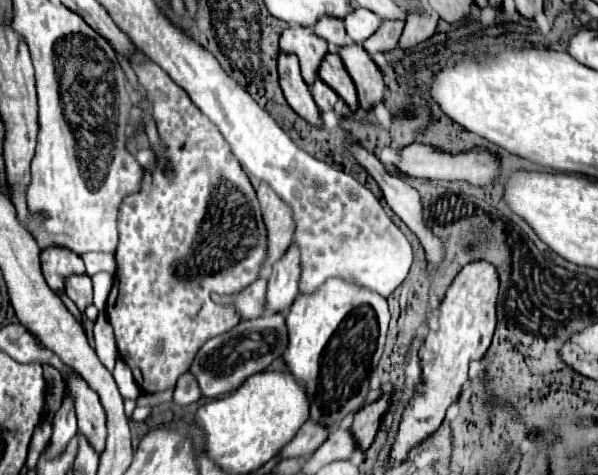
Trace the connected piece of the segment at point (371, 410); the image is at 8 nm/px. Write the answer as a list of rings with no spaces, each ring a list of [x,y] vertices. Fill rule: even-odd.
[[[384,395],[382,399],[374,401],[372,405],[360,409],[356,415],[354,415],[354,421],[352,421],[352,433],[354,433],[354,439],[356,439],[356,445],[360,451],[366,451],[370,447],[370,443],[374,441],[374,435],[378,431],[378,423],[380,423],[380,417],[384,415],[386,407],[388,407],[388,401],[390,397]]]

